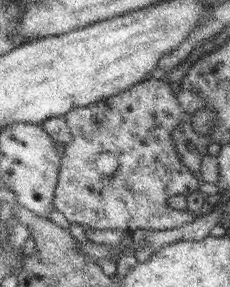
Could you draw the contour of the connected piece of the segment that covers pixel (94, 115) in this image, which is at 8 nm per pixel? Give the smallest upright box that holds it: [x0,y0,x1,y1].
[53,78,200,231]

